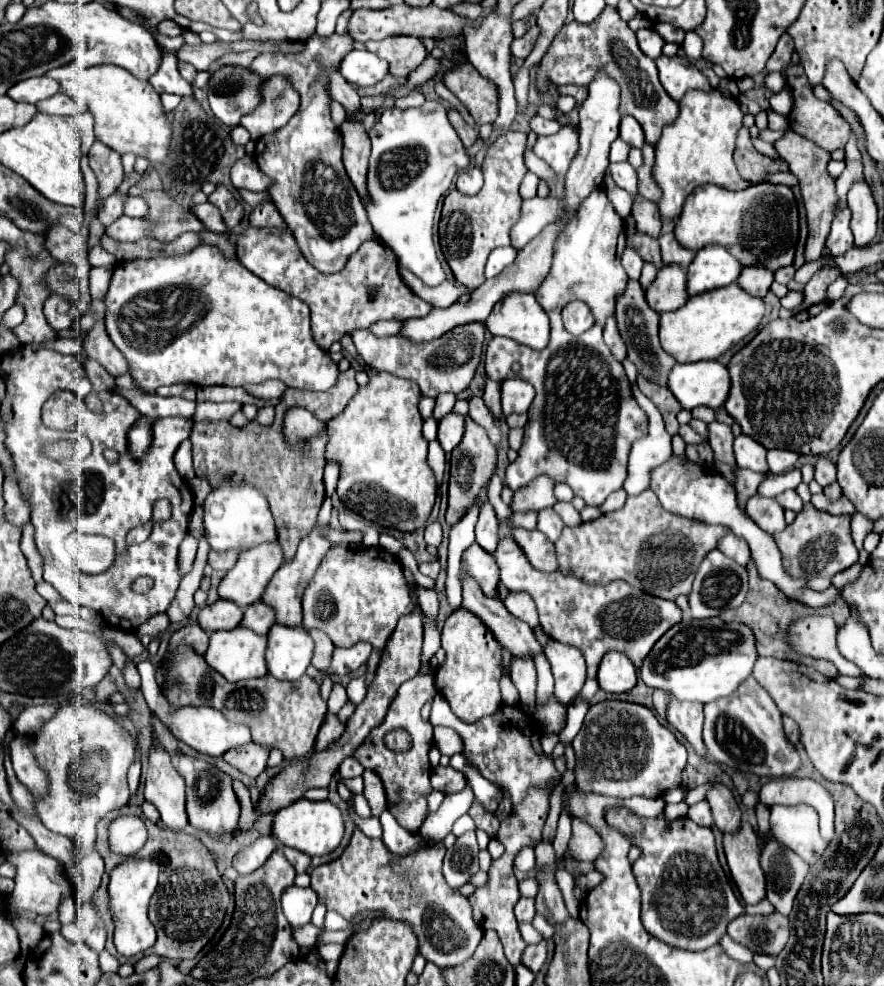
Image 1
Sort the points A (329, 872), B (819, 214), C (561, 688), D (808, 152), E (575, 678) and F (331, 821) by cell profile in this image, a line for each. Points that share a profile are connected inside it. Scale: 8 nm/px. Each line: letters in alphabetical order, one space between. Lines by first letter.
A
B D
C E
F

